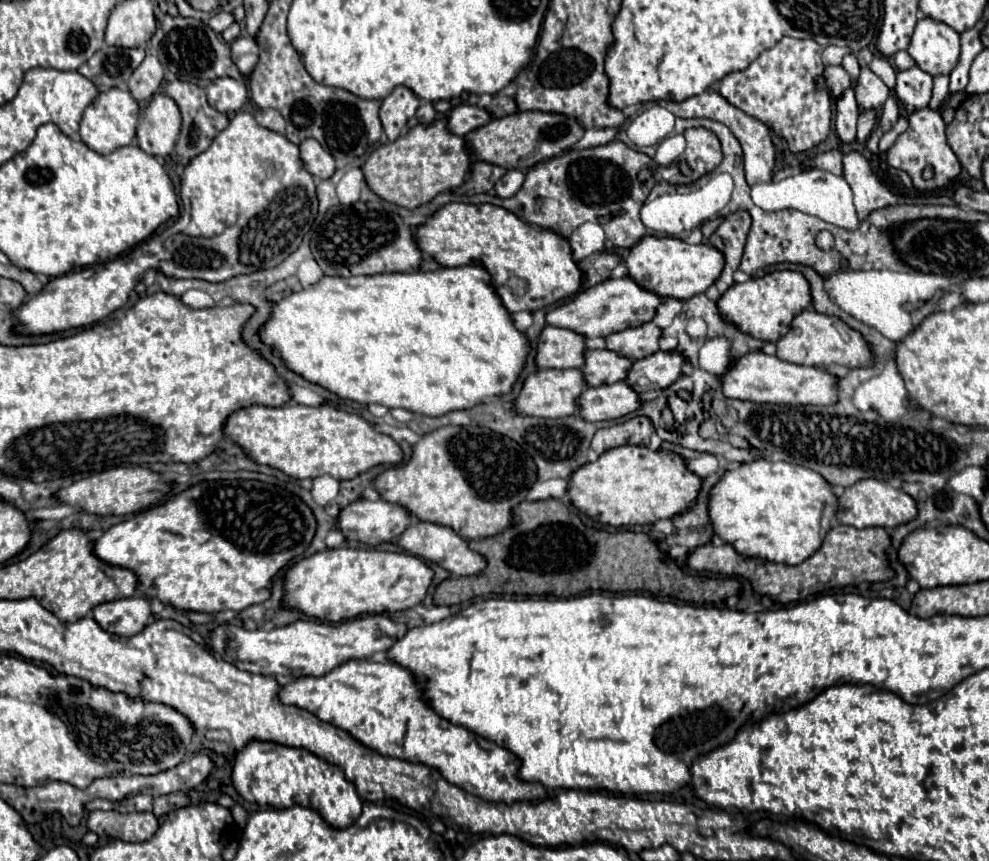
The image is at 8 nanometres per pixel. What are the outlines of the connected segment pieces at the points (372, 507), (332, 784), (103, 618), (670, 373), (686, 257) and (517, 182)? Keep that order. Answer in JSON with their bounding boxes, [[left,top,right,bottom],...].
[[336,500,412,546],[232,740,362,828],[92,596,152,636],[624,352,686,392],[624,236,724,300],[496,170,524,198]]

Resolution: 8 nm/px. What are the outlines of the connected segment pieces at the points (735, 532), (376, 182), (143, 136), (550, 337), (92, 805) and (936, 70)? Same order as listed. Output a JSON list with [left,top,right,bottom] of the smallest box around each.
[[708,458,836,564],[362,120,472,210],[138,92,182,156],[534,326,584,368],[84,794,158,842],[908,18,960,74]]

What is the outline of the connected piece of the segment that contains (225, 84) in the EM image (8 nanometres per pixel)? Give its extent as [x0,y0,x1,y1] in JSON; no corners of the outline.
[206,78,248,114]

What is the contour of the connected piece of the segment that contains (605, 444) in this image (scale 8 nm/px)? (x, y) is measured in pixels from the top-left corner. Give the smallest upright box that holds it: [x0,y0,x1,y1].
[590,416,654,454]

